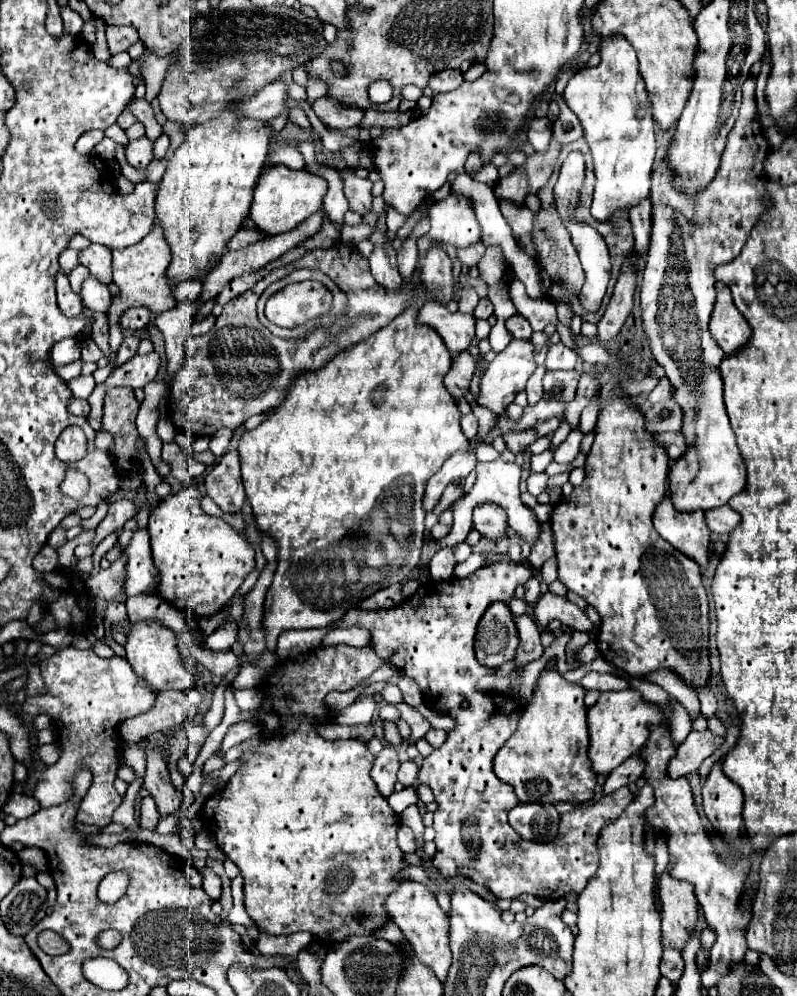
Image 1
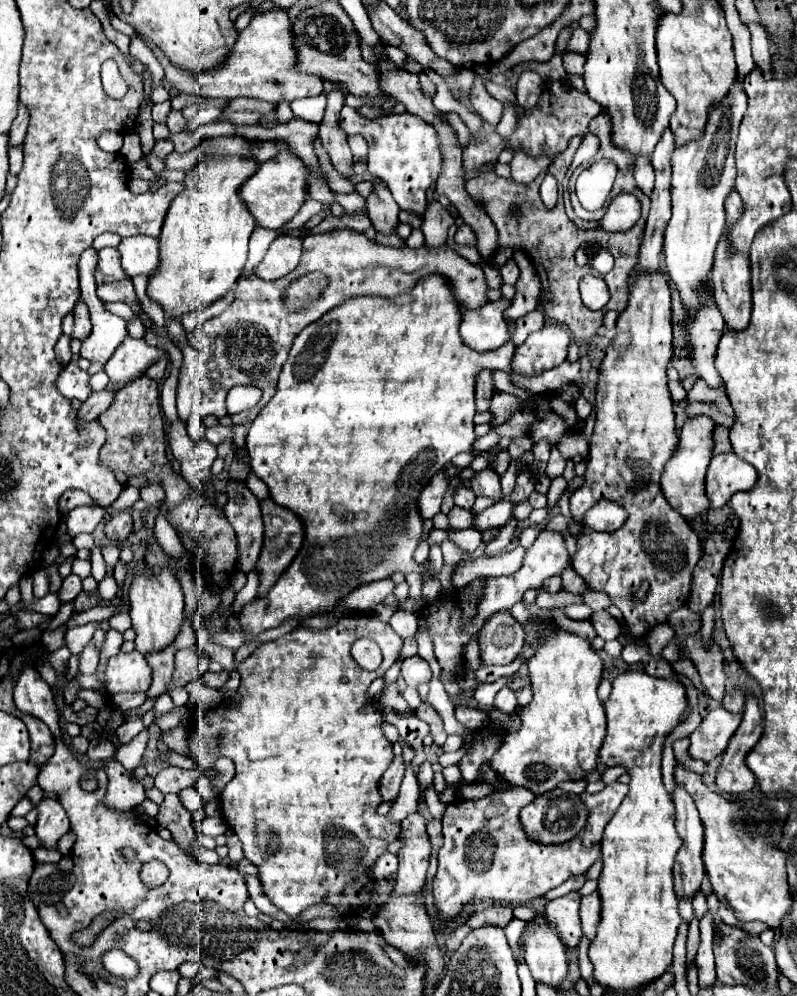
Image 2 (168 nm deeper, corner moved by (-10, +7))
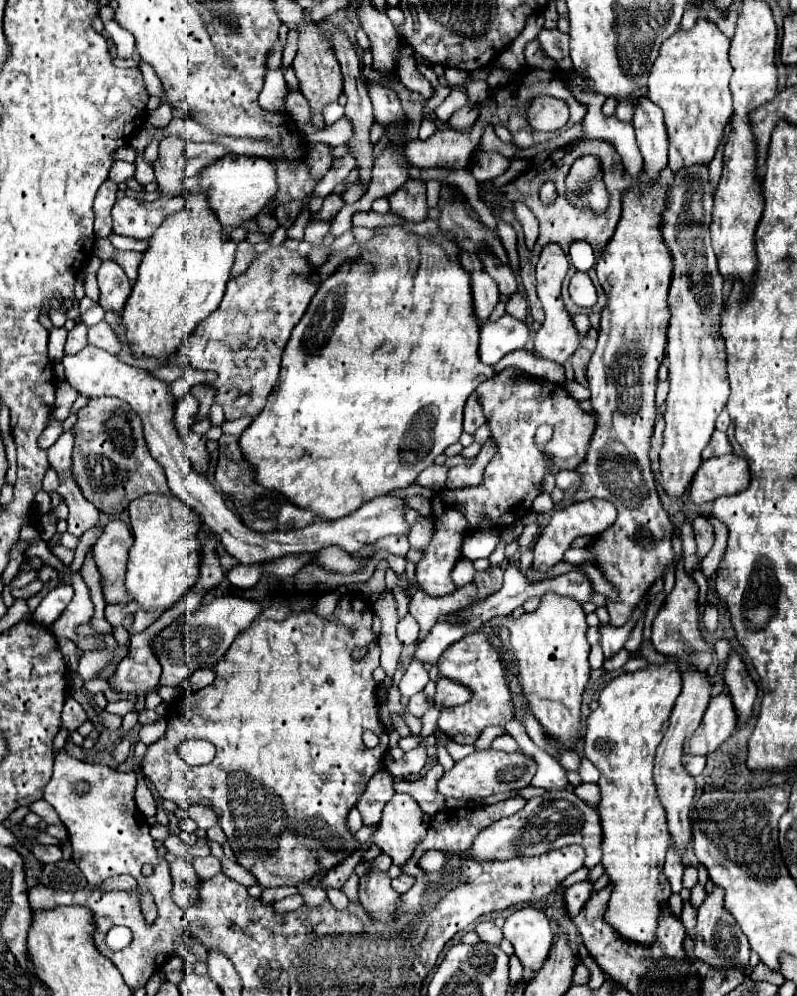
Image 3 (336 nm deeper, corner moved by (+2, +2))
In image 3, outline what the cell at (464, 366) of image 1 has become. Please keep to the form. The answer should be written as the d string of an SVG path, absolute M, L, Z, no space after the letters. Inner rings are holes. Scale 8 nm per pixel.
M474 391L468 397L466 407L464 407L464 431L474 433L484 421L486 421L486 417L484 417L484 411L482 411L482 403L480 403L478 393Z

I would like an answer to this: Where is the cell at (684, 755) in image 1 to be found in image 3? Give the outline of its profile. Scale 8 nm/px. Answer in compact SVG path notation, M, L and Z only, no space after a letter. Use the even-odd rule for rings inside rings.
M718 695L710 701L700 727L684 743L686 755L710 755L716 751L736 729L736 711L730 695Z

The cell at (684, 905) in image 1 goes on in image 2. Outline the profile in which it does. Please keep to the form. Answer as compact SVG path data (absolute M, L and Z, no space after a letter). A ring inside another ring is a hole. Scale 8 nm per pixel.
M682 786L674 788L672 800L676 806L676 830L678 836L682 838L682 846L674 862L674 888L678 898L684 896L694 898L704 878L704 864L702 864L704 826L694 806L694 800Z

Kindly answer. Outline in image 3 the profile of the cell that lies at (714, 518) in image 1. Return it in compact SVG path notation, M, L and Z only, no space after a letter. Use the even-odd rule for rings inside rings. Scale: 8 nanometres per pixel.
M696 517L692 525L694 525L694 531L696 531L696 555L700 557L701 561L714 545L714 531L712 531L712 525L704 517Z

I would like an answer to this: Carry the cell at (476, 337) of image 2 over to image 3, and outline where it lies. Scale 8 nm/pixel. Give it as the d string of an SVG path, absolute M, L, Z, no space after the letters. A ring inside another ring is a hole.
M504 313L496 321L482 321L480 323L480 345L478 357L486 365L496 365L506 353L522 349L528 341L528 327L524 321L514 319L512 315Z

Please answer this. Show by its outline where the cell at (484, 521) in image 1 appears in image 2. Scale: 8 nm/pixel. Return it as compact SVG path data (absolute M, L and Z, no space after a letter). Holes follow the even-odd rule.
M490 468L476 472L474 478L470 478L470 488L474 490L476 496L490 496L496 500L504 498L502 488L500 488L500 478Z

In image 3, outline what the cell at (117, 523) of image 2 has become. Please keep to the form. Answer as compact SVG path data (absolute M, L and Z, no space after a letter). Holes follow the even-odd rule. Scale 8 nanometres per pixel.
M112 519L98 541L94 543L94 561L110 591L104 591L106 603L128 603L130 597L124 593L124 565L128 559L128 549L132 545L132 535L128 525L120 519Z

